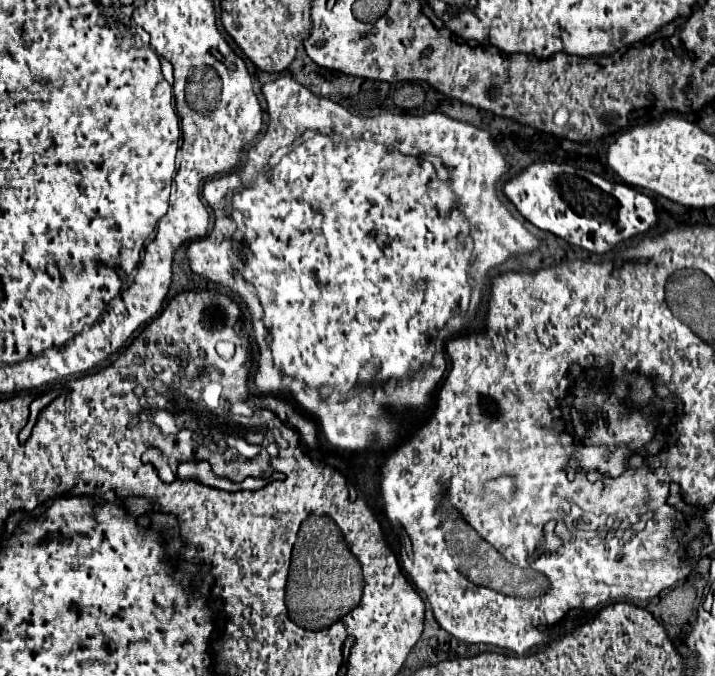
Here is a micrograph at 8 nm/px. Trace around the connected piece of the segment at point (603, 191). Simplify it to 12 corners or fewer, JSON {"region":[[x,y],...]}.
{"region":[[551,161],[503,193],[535,227],[605,253],[657,223],[625,183]]}

